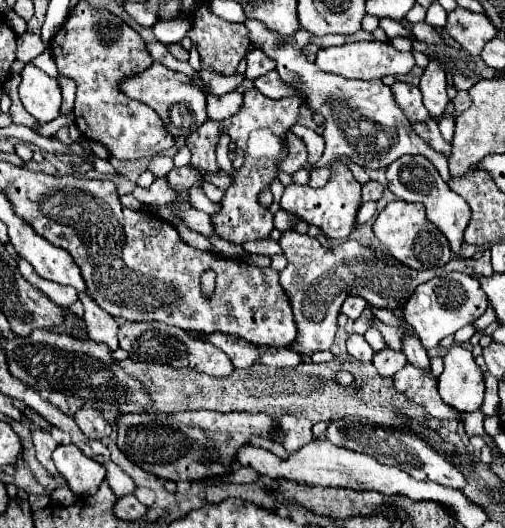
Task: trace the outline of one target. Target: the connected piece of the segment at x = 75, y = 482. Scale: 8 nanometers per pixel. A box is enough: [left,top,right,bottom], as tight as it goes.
[53,444,105,498]

